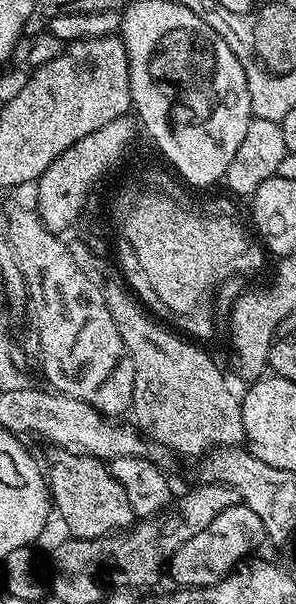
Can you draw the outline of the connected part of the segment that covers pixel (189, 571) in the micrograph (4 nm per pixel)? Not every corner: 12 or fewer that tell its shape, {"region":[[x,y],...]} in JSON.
{"region":[[240,501],[169,560],[180,588],[213,586],[268,542]]}

